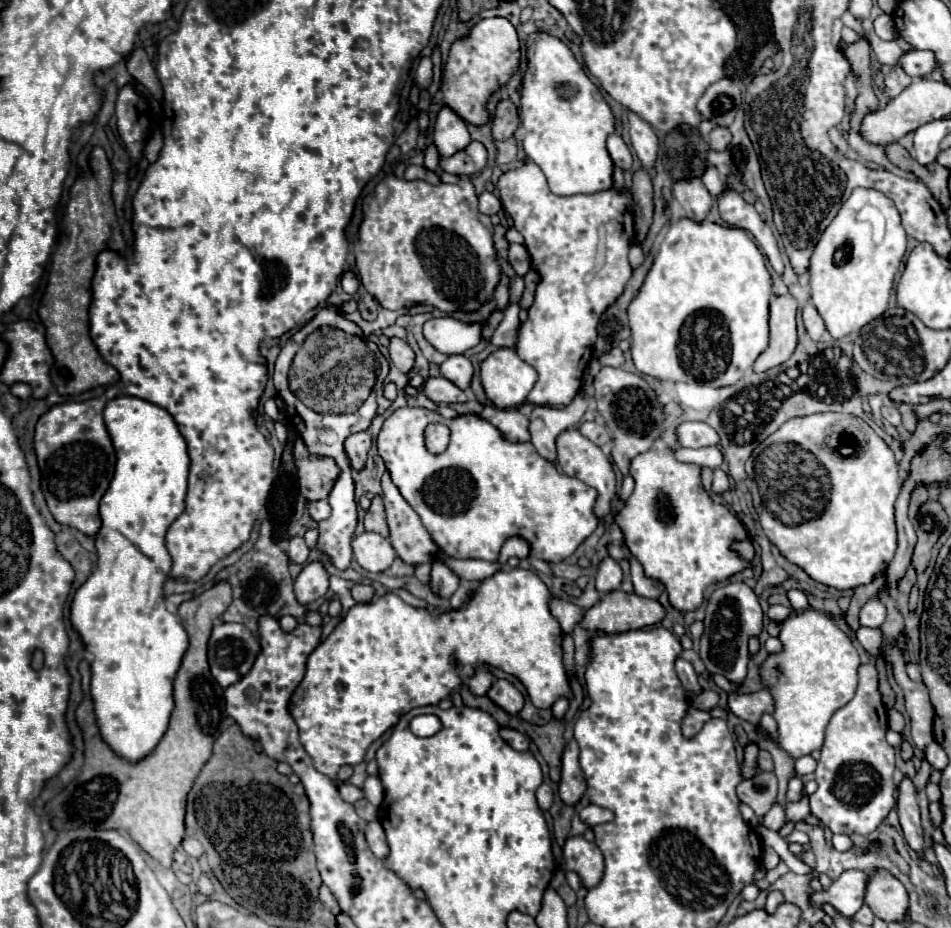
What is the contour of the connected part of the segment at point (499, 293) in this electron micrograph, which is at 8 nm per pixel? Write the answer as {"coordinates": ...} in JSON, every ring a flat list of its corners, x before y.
{"coordinates":[[501,276,500,282,494,291,494,300,496,301,499,311,503,311,510,300,510,280,506,276]]}

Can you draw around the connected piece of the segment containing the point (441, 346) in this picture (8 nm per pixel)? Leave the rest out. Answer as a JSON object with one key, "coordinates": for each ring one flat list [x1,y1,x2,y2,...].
{"coordinates":[[452,316,430,318,424,324,424,338,442,354,464,354,482,338,480,324,462,324]]}

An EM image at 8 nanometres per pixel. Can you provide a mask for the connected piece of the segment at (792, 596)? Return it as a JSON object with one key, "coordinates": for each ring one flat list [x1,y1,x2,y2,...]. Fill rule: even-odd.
{"coordinates":[[788,590,788,600,790,600,792,608,798,612,808,608,808,600,806,600,806,594,802,590]]}

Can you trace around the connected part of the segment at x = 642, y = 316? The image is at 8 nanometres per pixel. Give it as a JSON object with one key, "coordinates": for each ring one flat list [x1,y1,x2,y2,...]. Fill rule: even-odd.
{"coordinates":[[682,218,682,220,674,222,668,228,668,232,664,236,664,242,658,248,654,264,648,270,640,292,636,294,636,298,632,300,632,304,628,308,628,320,630,320,630,330,632,330,632,348,630,348,630,352,632,352,632,362,634,362,636,370,646,374,646,376,652,376,656,380,682,382,684,376,694,376,694,380,708,382,714,388,734,386,742,378,742,374,752,368,752,364,760,356,760,352,764,352,766,346,768,346,768,298,770,298,770,286,772,286,772,282,770,282,770,274,766,270,764,256,760,254,760,250,756,248,754,240,744,230,718,226,718,224,708,222,708,220,704,220,702,224,696,224,696,222,688,220,688,218]]}

